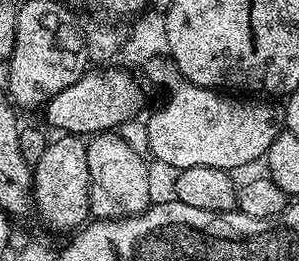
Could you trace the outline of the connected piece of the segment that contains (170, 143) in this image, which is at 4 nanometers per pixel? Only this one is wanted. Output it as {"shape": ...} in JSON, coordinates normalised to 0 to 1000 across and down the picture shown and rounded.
{"shape":[[[535,218],[482,241],[478,276],[498,303],[515,303],[538,333],[579,333],[552,398],[498,456],[495,590],[555,625],[575,648],[639,648],[642,640],[716,640],[749,655],[789,659],[789,640],[819,640],[829,625],[883,613],[906,571],[906,540],[946,494],[946,425],[936,406],[910,410],[900,387],[849,387],[833,372],[783,372],[766,356],[706,333],[656,333],[649,318],[609,310],[592,253],[575,222]]]}

